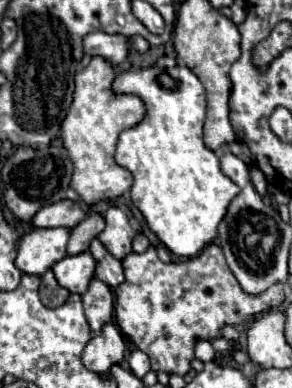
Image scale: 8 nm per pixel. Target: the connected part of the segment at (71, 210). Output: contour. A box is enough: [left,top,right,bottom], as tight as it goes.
[32,200,86,230]

